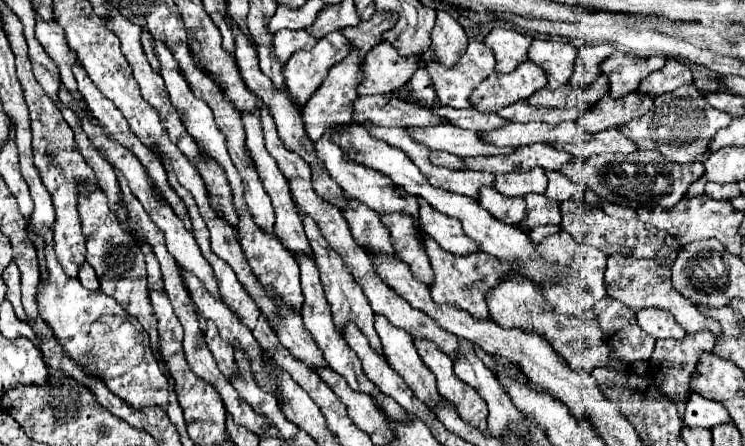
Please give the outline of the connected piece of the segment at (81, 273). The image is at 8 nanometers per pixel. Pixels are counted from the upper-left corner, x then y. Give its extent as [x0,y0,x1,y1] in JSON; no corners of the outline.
[78,263,98,289]

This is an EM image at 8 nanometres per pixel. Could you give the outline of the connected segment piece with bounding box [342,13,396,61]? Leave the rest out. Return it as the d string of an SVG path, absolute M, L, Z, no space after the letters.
M374 13L368 21L358 23L356 27L346 27L342 33L346 35L346 39L350 39L350 45L354 51L358 51L360 61L364 59L364 55L380 43L380 37L386 29L390 29L396 23L396 15L390 13Z

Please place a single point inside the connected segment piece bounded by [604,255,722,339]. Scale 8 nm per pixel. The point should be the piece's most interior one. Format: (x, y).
(639, 283)

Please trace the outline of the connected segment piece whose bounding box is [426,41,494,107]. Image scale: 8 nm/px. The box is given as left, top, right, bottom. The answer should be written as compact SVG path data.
M470 41L468 51L452 69L444 69L438 63L428 63L426 69L432 77L432 85L438 93L440 105L470 107L468 95L494 71L494 55L482 41Z

